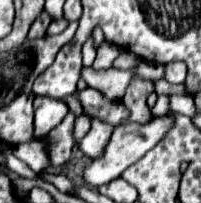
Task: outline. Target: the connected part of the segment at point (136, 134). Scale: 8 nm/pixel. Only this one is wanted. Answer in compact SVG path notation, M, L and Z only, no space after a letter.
M152 116L150 122L146 124L138 124L138 122L128 122L128 124L120 124L114 128L112 132L112 138L106 146L106 154L102 156L102 160L92 160L90 166L86 166L84 170L84 178L88 184L92 186L102 186L114 178L118 178L130 164L134 164L138 158L142 158L150 148L154 148L154 144L158 144L166 134L168 130L172 130L174 126L174 118L172 116Z

